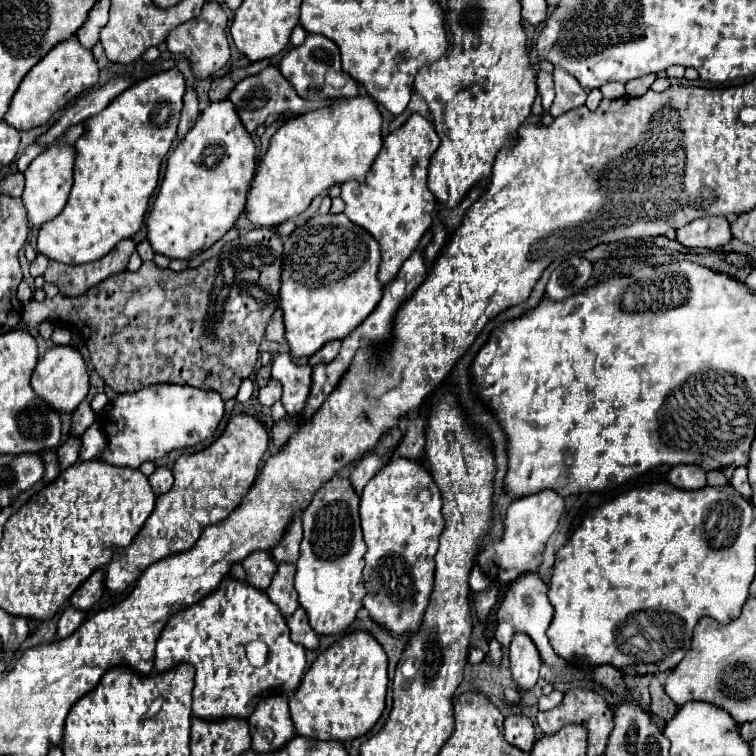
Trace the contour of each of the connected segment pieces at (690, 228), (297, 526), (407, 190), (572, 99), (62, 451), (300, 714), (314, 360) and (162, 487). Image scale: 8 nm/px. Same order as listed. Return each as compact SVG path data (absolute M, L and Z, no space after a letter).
M704 216L696 218L684 228L676 230L676 242L686 248L704 248L704 250L718 250L728 244L732 238L730 224L722 216Z
M296 516L292 520L288 532L280 540L280 544L270 552L272 558L276 560L276 564L282 564L282 562L296 564L296 560L300 556L300 540L302 540L302 522L300 522L300 516Z
M412 114L404 126L384 138L368 174L362 180L352 178L342 184L342 200L346 204L344 214L354 224L368 230L382 248L378 280L384 286L396 278L404 260L414 252L424 232L432 226L436 198L428 190L428 164L438 144L440 138L432 122L420 114Z
M554 68L552 76L554 76L554 92L556 92L556 98L548 110L552 114L552 118L558 118L572 108L584 106L586 92L584 92L584 88L580 88L580 84L574 76L564 72L562 68Z
M64 438L64 442L56 448L60 470L66 470L68 466L76 464L78 448L80 448L80 438Z
M364 630L342 636L316 658L298 690L290 696L290 716L298 736L348 742L364 736L386 706L388 660L382 646Z
M332 340L332 342L328 342L324 348L320 348L310 360L308 360L308 364L310 366L316 366L316 364L320 364L320 362L328 362L328 360L332 360L336 354L338 354L338 350L340 350L340 340Z
M164 466L164 468L158 468L152 476L148 476L148 482L150 482L154 494L160 496L160 494L166 494L172 488L174 478L172 478L172 472Z

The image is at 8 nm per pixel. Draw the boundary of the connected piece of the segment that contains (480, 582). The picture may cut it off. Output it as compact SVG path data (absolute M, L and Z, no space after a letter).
M472 568L472 574L470 574L470 588L472 592L482 592L490 586L490 580L484 576L484 572L480 572L478 568Z

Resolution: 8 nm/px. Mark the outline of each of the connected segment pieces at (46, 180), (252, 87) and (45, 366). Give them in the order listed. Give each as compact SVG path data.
M52 144L42 154L38 154L26 168L24 172L26 188L22 200L28 210L30 226L42 226L46 220L52 220L62 212L74 182L74 158L76 158L76 148L72 144Z
M268 66L260 74L248 76L242 82L238 82L234 86L234 90L228 94L228 100L234 104L238 116L248 132L254 132L260 124L264 124L264 120L270 114L304 114L314 108L310 102L300 100L300 96L296 96L296 90L288 84L288 80L284 80L284 76L280 74L280 70L276 66Z
M54 346L50 348L36 364L32 374L32 388L34 392L52 404L52 408L58 408L60 414L70 414L86 396L88 396L88 368L82 358L82 354L72 346Z

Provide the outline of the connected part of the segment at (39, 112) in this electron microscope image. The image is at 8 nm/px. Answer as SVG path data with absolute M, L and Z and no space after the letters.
M72 36L56 44L56 48L48 52L48 56L44 56L36 66L32 66L32 70L28 72L28 76L24 76L20 88L16 90L4 120L20 132L42 126L50 120L54 112L62 110L74 96L92 88L98 82L98 74L100 70L92 52L78 44L76 36Z

